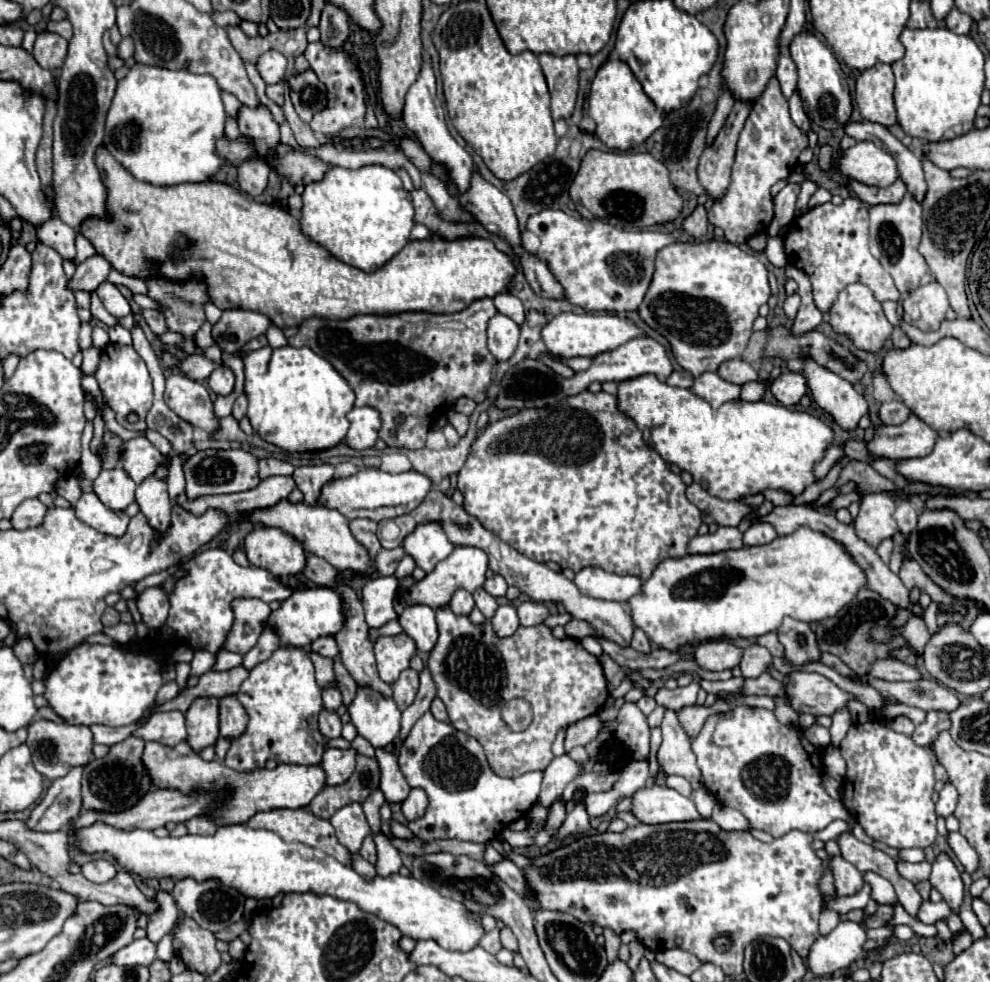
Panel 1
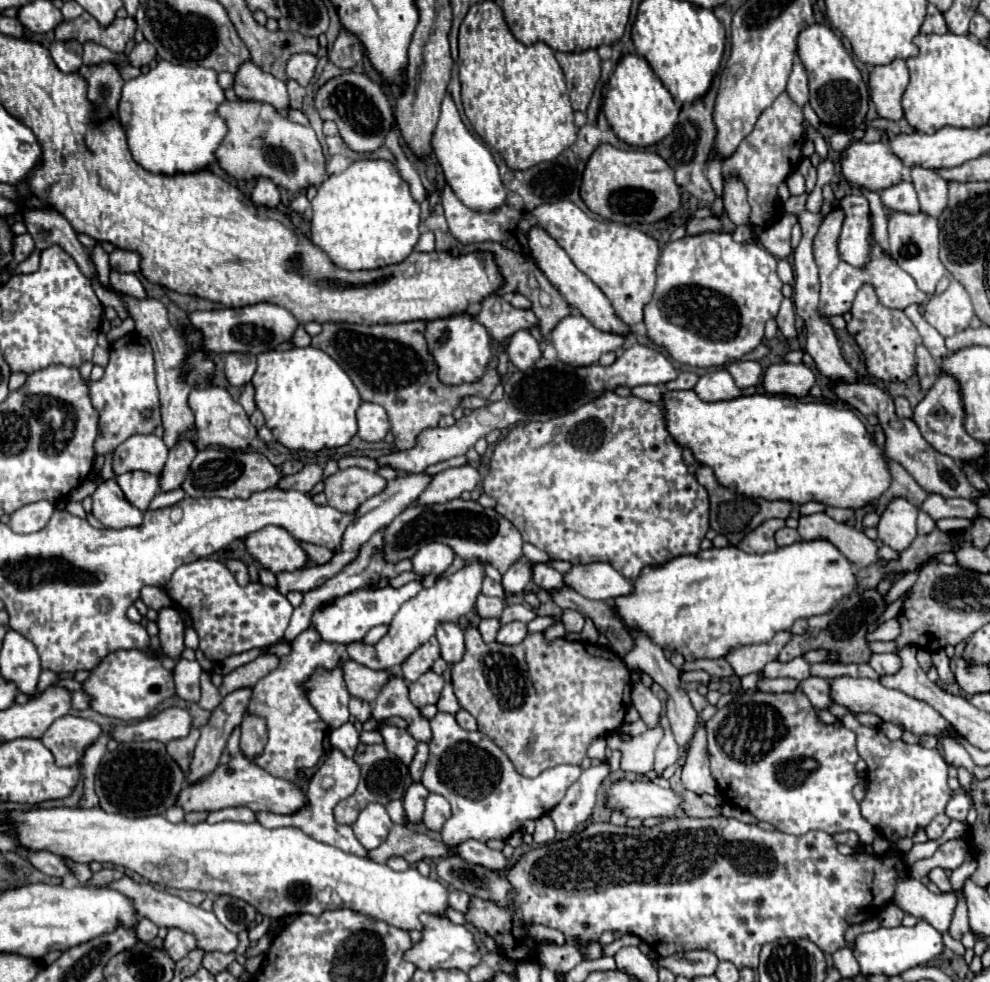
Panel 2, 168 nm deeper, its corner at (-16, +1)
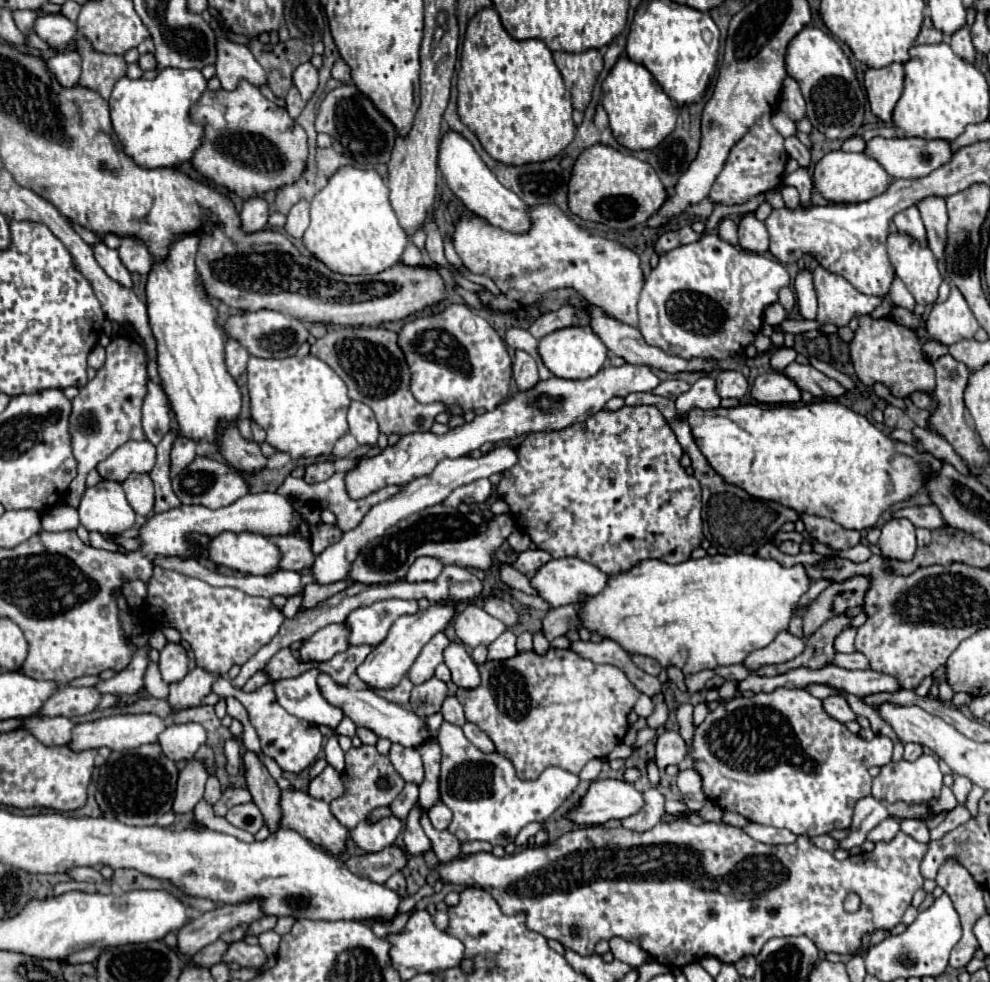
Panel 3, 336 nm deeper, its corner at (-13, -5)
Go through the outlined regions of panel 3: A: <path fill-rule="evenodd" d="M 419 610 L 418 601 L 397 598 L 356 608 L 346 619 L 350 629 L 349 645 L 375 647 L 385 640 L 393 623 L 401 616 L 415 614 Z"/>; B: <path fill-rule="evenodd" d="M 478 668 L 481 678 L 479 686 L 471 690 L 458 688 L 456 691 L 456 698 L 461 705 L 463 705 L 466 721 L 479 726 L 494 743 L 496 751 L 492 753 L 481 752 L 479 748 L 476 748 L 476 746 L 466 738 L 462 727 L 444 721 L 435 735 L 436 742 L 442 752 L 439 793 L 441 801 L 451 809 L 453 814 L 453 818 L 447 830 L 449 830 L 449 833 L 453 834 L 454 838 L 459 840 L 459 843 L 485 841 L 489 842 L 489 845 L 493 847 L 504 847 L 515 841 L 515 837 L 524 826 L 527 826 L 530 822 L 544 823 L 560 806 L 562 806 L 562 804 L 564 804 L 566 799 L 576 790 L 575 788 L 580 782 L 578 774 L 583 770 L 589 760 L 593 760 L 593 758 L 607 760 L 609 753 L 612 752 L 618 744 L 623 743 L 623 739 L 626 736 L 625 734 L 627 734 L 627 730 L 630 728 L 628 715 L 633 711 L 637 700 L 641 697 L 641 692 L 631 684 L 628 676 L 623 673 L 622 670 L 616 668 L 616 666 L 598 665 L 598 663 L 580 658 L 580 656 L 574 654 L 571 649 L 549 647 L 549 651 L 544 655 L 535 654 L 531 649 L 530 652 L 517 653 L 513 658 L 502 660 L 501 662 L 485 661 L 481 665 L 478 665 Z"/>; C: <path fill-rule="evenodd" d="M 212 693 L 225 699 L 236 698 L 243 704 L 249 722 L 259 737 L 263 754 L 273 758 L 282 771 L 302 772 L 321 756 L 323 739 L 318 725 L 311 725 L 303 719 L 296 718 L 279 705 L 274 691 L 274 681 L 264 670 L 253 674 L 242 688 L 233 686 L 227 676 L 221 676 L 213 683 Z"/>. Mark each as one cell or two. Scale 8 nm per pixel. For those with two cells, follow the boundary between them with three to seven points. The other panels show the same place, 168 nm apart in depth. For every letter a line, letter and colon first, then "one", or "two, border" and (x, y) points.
A: one
B: two, border (495, 751), (511, 762), (522, 779), (534, 779), (550, 766), (561, 767), (577, 775)
C: two, border (271, 681), (265, 682), (253, 691), (244, 691), (242, 688)

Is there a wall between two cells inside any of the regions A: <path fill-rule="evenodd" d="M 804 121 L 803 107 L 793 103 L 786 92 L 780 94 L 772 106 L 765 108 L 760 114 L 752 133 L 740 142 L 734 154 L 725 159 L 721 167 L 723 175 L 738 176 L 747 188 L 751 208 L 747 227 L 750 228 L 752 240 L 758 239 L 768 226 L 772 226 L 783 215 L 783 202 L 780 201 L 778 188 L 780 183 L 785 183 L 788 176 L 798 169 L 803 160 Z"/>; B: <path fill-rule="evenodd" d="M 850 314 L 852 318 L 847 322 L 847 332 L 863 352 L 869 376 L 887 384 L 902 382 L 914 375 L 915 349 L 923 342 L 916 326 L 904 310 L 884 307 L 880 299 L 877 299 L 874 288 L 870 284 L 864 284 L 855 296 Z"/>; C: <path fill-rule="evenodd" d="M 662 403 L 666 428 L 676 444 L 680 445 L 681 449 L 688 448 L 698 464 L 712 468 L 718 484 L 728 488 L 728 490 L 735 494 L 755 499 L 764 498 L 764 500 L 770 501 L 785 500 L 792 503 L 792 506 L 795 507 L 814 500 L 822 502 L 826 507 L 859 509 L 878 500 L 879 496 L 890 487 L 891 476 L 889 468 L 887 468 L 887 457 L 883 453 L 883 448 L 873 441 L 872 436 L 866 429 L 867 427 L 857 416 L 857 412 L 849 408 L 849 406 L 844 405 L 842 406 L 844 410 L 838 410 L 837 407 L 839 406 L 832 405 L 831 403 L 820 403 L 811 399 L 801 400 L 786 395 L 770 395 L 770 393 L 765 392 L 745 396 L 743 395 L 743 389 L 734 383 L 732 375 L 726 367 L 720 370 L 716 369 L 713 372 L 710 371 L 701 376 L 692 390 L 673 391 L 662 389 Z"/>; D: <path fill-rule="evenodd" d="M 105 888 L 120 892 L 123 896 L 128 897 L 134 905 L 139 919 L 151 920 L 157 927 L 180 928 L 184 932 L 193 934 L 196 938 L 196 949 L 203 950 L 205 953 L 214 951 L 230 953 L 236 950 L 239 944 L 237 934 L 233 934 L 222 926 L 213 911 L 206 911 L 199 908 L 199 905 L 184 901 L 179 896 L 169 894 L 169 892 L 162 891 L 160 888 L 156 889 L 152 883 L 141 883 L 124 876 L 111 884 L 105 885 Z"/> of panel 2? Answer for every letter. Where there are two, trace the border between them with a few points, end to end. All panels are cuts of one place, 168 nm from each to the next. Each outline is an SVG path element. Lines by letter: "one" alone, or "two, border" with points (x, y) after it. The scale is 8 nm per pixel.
A: one
B: one
C: two, border (693, 389), (698, 396), (706, 401), (732, 399), (742, 395)
D: one

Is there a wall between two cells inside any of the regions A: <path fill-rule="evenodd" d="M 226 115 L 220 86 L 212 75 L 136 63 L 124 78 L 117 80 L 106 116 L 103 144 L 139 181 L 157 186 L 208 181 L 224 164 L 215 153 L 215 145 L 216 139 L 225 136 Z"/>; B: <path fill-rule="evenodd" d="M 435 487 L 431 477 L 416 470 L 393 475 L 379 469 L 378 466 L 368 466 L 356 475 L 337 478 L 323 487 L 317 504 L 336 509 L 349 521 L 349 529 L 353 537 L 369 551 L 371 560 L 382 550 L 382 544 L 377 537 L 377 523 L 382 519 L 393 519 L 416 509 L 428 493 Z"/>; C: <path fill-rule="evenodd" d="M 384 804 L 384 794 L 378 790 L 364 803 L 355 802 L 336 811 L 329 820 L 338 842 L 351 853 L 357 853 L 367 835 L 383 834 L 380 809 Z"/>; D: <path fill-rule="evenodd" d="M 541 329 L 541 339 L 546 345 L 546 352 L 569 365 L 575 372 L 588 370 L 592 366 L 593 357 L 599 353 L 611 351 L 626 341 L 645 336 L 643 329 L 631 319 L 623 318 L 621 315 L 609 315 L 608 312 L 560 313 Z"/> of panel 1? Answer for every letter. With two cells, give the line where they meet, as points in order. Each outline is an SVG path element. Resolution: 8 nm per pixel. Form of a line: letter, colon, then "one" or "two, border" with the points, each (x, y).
A: one
B: two, border (349, 521), (353, 518), (364, 517), (376, 523)
C: two, border (362, 804), (361, 807), (371, 834)
D: two, border (556, 357), (590, 356), (592, 358)

